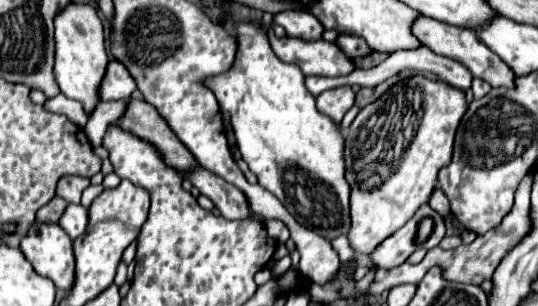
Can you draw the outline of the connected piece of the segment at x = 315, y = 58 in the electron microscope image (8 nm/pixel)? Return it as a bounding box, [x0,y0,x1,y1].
[267,25,356,77]

